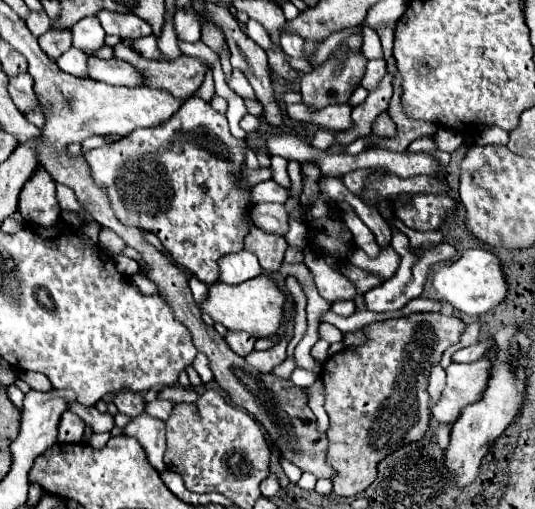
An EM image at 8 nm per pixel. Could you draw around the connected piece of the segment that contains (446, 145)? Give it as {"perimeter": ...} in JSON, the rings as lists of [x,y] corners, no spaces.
{"perimeter":[[[440,128],[440,130],[434,134],[434,138],[436,138],[440,150],[444,150],[444,152],[454,152],[454,150],[464,142],[462,134],[458,134],[458,132],[454,132],[454,130],[446,130],[446,128]]]}

